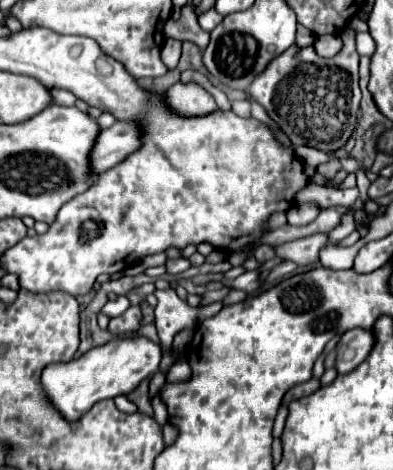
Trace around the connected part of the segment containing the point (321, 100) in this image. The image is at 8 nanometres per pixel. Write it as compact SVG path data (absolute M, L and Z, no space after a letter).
M345 28L341 52L333 58L319 58L313 48L287 48L269 62L269 68L253 80L251 100L261 104L269 118L285 132L293 146L313 146L331 154L347 144L359 122L359 54L355 50L355 32Z

